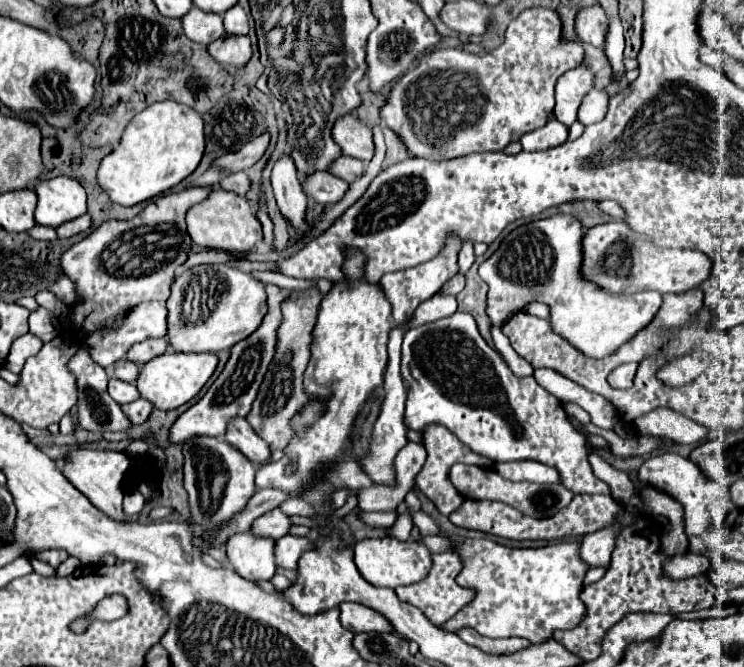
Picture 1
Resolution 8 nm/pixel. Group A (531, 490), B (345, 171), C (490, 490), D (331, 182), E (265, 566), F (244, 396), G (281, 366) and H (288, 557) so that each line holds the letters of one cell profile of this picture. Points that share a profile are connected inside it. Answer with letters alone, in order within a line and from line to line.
A C
B
D
E
F
G
H

